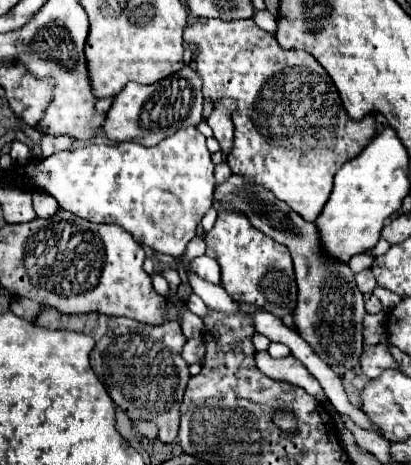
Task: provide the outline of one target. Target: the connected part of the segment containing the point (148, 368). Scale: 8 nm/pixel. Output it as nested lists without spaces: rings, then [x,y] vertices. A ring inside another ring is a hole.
[[[52,307],[34,321],[46,329],[68,329],[82,331],[96,339],[96,347],[90,357],[94,373],[104,383],[114,403],[132,419],[148,421],[158,427],[158,439],[164,443],[176,441],[180,423],[180,405],[184,397],[184,377],[188,377],[188,363],[182,359],[182,347],[186,337],[176,321],[162,325],[146,325],[126,317],[110,317],[102,313],[66,315]]]

